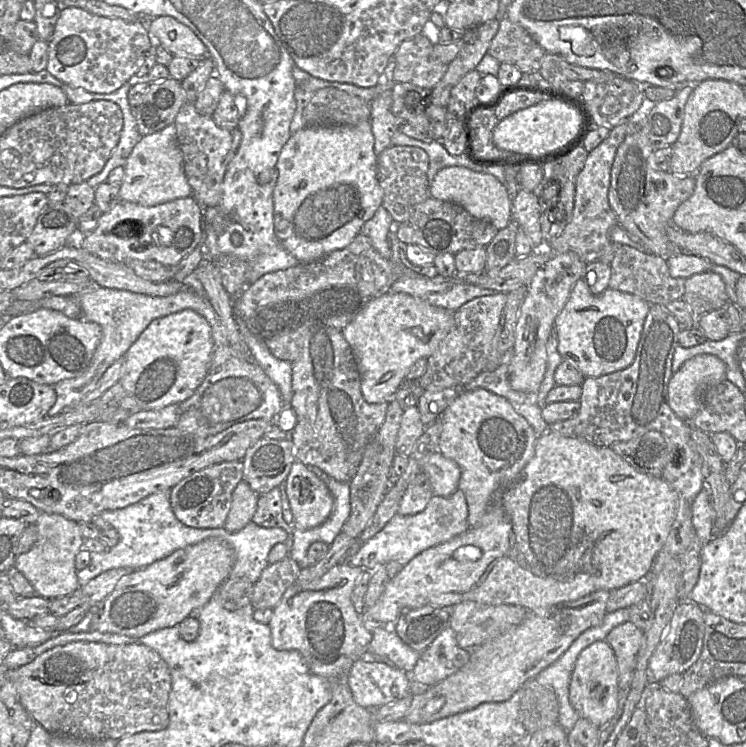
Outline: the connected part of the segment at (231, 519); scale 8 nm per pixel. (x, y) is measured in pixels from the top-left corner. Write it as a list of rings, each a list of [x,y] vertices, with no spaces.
[[[241,481],[232,495],[231,508],[224,525],[226,531],[229,533],[240,531],[251,522],[258,499],[259,494],[254,492],[247,482]]]

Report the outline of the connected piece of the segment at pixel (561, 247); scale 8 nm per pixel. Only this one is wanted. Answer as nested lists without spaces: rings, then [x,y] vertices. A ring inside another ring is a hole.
[[[631,120],[621,122],[610,130],[609,135],[595,149],[588,153],[584,167],[576,178],[575,202],[571,221],[560,235],[551,238],[549,243],[554,253],[574,252],[585,264],[589,264],[598,261],[609,248],[611,244],[609,231],[618,224],[617,216],[608,199],[611,168],[617,149],[630,129]]]

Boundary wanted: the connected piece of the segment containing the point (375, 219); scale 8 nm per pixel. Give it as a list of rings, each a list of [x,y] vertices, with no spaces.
[[[381,205],[375,215],[368,220],[360,230],[360,233],[367,236],[372,246],[379,254],[387,259],[391,258],[391,247],[389,245],[389,231],[393,230],[395,223],[387,209]]]

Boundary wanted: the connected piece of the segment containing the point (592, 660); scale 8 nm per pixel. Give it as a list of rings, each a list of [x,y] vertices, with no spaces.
[[[605,640],[596,641],[583,649],[575,662],[569,685],[569,701],[582,719],[600,730],[617,713],[619,693],[614,652]]]

